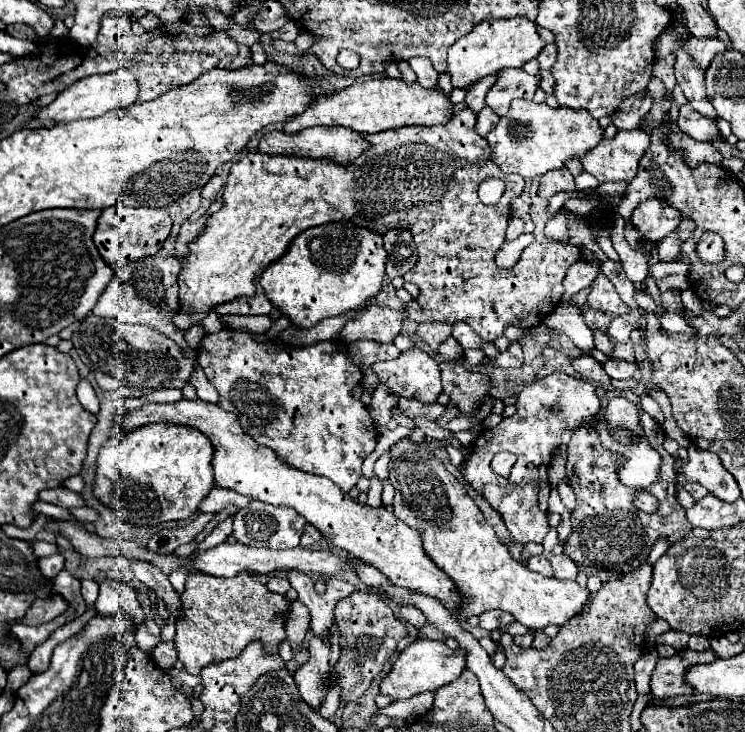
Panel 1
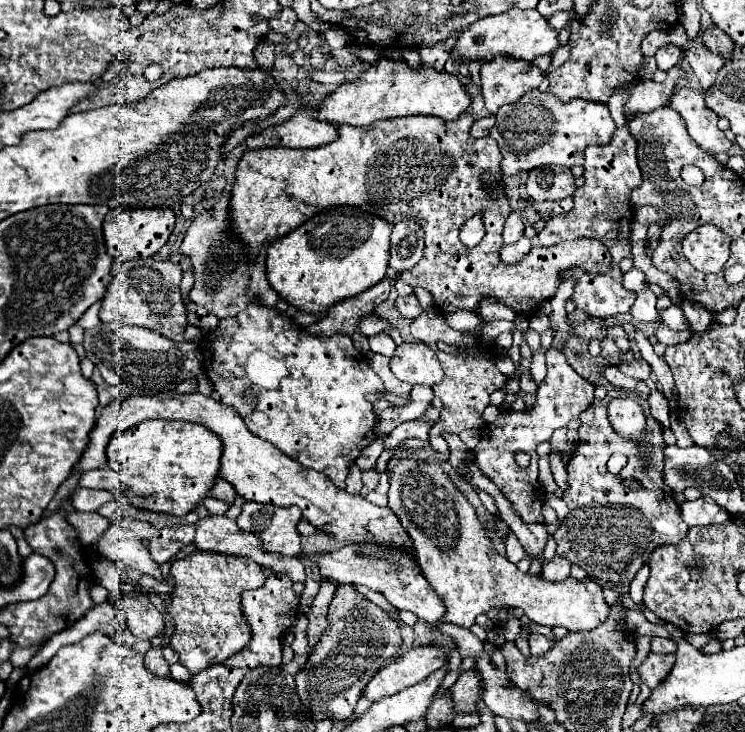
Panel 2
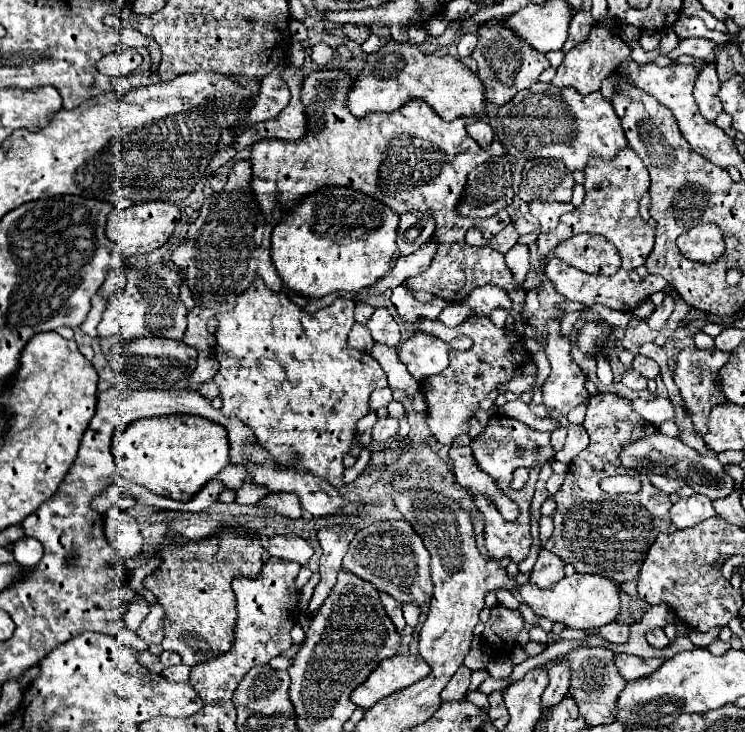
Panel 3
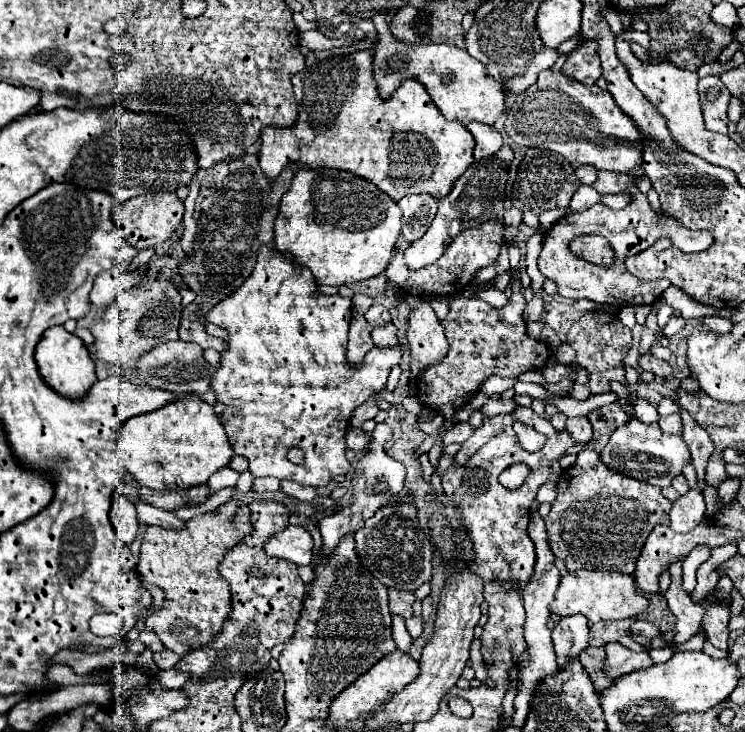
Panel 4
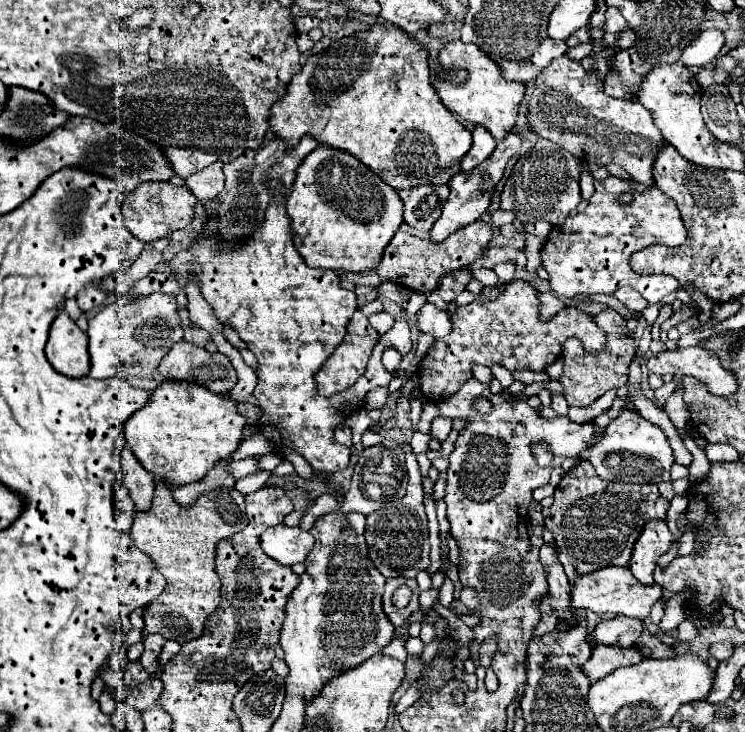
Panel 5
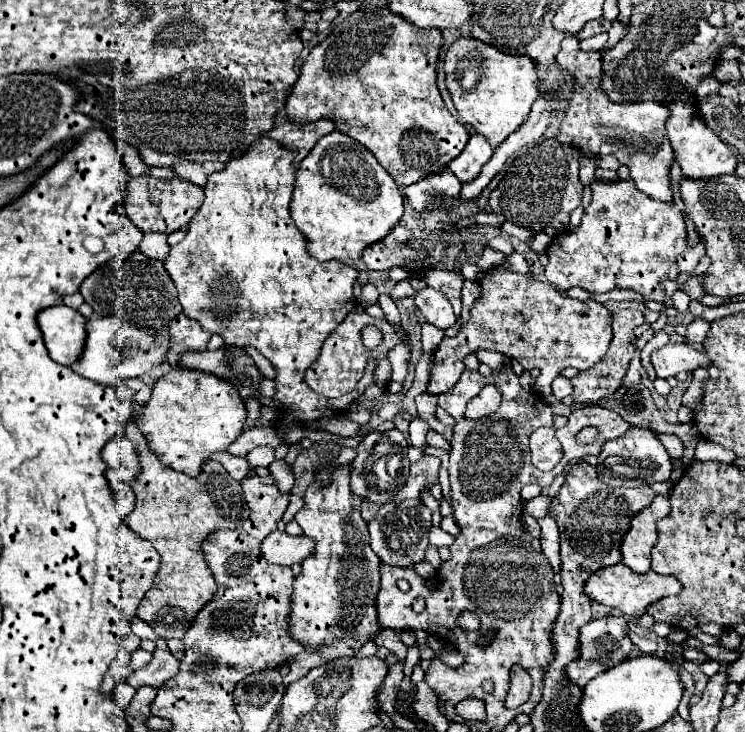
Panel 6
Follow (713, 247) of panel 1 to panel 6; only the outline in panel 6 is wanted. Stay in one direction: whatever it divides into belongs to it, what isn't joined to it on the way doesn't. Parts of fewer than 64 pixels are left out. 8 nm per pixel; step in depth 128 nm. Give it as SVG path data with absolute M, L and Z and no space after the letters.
M632 180L622 182L592 182L592 202L584 210L582 222L576 228L562 230L558 238L552 240L552 244L546 250L548 264L544 268L548 284L554 288L566 292L574 286L584 288L588 292L608 292L614 288L632 288L646 296L648 300L662 302L664 300L664 280L676 280L680 276L680 270L676 266L676 256L684 252L688 246L686 236L686 222L682 218L680 208L676 202L660 202L652 200L644 192L640 192Z

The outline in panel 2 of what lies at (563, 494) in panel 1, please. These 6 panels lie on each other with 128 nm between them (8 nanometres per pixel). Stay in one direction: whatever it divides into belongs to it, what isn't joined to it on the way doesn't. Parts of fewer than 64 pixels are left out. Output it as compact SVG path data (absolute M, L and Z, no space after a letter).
M552 454L550 456L550 468L552 468L552 472L554 472L554 482L556 482L556 486L564 492L564 490L568 490L568 474L566 474L566 466L564 466L564 462L562 462L562 458L558 456L558 454Z

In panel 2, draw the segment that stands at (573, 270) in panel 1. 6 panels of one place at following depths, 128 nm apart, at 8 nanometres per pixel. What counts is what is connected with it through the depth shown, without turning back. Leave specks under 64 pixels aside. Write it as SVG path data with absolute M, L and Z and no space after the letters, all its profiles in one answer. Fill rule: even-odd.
M574 278L560 282L556 296L550 300L550 306L552 306L550 326L554 328L554 344L546 352L547 374L538 385L536 400L532 408L526 408L522 412L512 412L512 410L502 412L496 422L480 428L480 444L474 448L476 466L502 490L502 494L510 500L512 508L522 518L522 522L544 522L542 506L544 506L546 496L542 494L542 486L538 482L536 446L550 440L556 428L566 427L572 418L578 418L578 414L584 412L594 400L594 386L588 380L584 380L578 372L574 372L562 354L564 340L568 338L568 318L566 318L564 304L566 300L572 298L574 284L576 284ZM516 452L526 452L532 456L530 468L520 468L514 462Z

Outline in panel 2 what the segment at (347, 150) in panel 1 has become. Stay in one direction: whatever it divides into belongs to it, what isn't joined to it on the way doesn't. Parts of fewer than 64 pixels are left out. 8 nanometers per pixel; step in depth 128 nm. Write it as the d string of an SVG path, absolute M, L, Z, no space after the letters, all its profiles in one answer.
M296 112L288 122L270 126L258 136L246 138L246 144L250 150L258 148L320 148L324 144L330 144L338 136L338 130L334 124L324 124L318 120L312 120L310 112Z

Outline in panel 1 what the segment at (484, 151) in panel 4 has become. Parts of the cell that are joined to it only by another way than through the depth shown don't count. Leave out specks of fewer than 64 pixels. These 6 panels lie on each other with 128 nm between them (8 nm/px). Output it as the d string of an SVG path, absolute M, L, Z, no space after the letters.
M484 108L484 110L480 110L478 112L478 122L476 122L476 132L480 134L480 136L486 136L496 124L498 124L498 116L492 112L492 108Z

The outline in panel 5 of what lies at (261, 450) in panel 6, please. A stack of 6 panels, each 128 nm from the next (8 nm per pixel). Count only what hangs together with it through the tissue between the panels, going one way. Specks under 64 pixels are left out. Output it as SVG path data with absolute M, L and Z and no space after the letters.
M244 458L244 460L230 460L228 464L228 472L234 480L240 480L248 474L254 474L256 472L256 460L254 458Z

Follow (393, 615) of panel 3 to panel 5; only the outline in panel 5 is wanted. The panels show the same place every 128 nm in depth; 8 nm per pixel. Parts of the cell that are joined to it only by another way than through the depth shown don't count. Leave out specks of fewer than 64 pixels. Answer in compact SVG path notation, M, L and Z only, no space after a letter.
M408 632L394 637L390 642L390 646L384 648L384 655L400 660L401 662L406 662L406 656L408 656L408 654L406 654L405 641L408 640L408 637Z

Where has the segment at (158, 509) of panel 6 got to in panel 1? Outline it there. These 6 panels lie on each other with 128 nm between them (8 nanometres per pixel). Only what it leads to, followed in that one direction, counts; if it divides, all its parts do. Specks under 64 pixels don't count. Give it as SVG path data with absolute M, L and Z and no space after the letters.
M188 576L186 590L180 596L182 600L182 618L176 622L176 646L178 646L178 660L184 664L188 674L198 676L200 670L212 662L222 662L228 658L240 656L240 652L252 644L260 642L264 648L274 646L274 642L286 640L286 620L290 614L288 602L284 596L276 596L268 592L264 584L258 582L256 576L236 576L236 580L216 580L216 576Z

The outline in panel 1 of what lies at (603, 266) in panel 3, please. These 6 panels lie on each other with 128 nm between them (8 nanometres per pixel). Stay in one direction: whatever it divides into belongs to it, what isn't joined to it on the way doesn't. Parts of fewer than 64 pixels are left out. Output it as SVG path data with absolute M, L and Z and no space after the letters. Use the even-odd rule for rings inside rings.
M462 108L454 112L448 124L440 126L420 126L420 128L396 128L380 132L380 136L364 136L372 148L356 158L352 164L328 164L328 160L300 160L298 156L268 156L262 152L248 152L238 162L232 164L226 188L224 188L224 208L214 212L200 236L188 242L186 262L178 274L180 286L180 310L172 318L180 332L198 324L212 308L226 304L234 298L254 298L256 278L284 252L290 242L304 230L322 226L328 222L354 222L358 226L378 230L378 228L408 228L414 236L418 248L418 262L410 272L404 274L406 282L420 286L420 294L404 307L402 312L368 304L366 310L354 314L350 322L344 324L340 338L350 344L356 340L374 340L380 344L390 344L398 334L402 320L420 322L442 322L456 324L466 322L484 340L494 342L504 334L508 326L536 328L542 320L560 304L564 294L564 274L578 260L578 248L572 244L544 242L530 244L524 248L520 262L512 270L502 270L496 266L494 256L504 244L506 226L510 220L510 200L522 194L524 178L516 174L504 174L490 160L490 148L486 138L476 130L476 112ZM490 176L506 182L506 192L502 202L486 206L478 198L478 184Z

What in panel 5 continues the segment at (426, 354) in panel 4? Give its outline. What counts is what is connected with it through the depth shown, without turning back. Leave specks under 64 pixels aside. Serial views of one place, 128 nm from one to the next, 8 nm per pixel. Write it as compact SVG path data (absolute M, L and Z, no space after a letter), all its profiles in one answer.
M428 302L416 314L416 322L418 322L418 330L422 334L430 334L432 338L442 338L452 330L450 314L438 310L436 306L432 306Z

